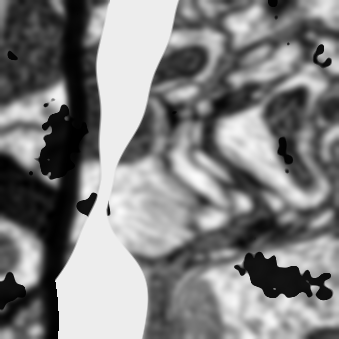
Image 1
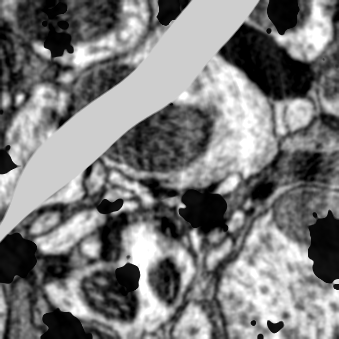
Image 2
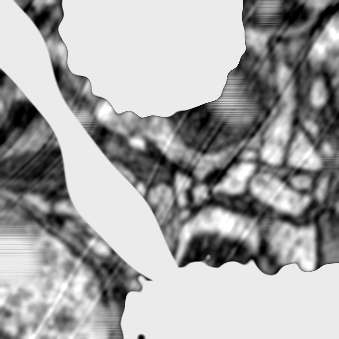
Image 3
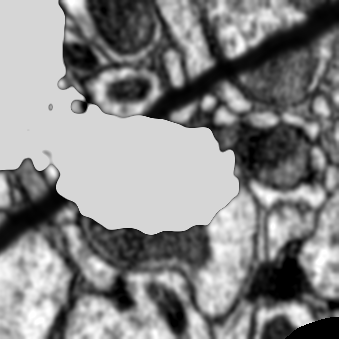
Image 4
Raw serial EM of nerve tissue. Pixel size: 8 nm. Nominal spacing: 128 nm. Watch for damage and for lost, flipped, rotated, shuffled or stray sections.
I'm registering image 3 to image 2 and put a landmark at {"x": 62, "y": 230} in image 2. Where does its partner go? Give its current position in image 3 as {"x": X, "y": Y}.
{"x": 297, "y": 204}

